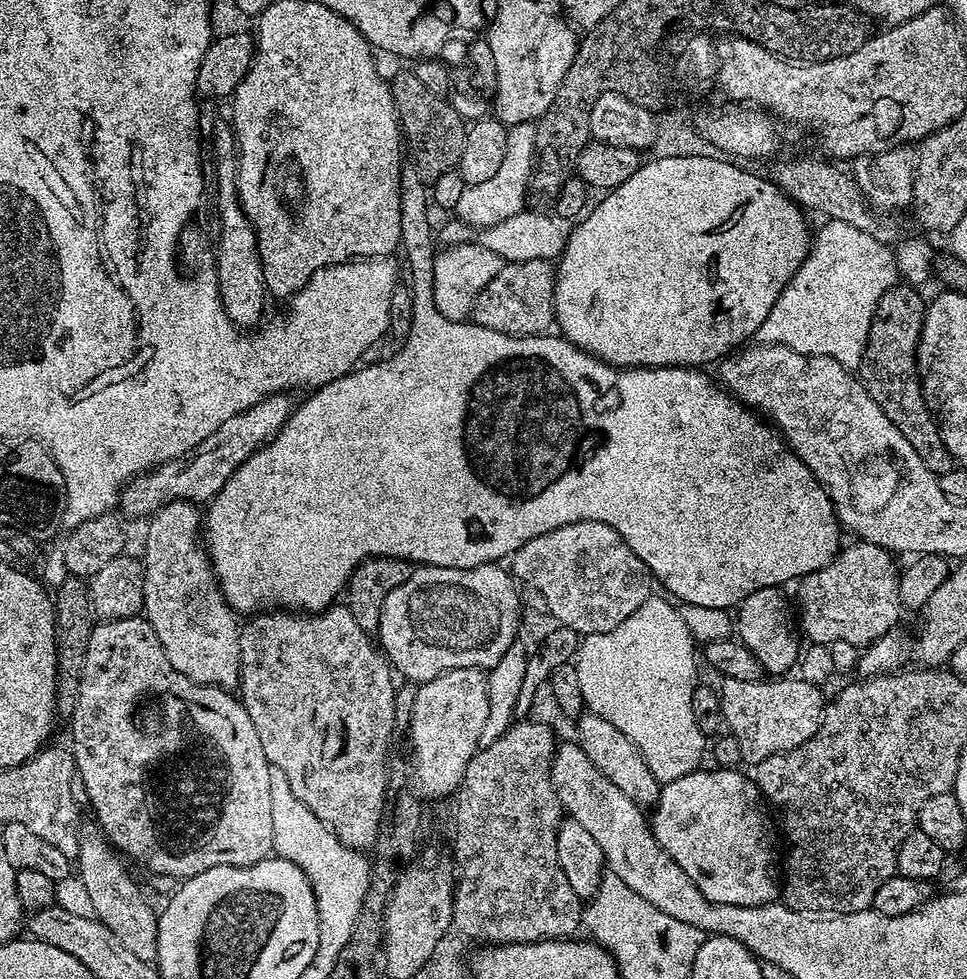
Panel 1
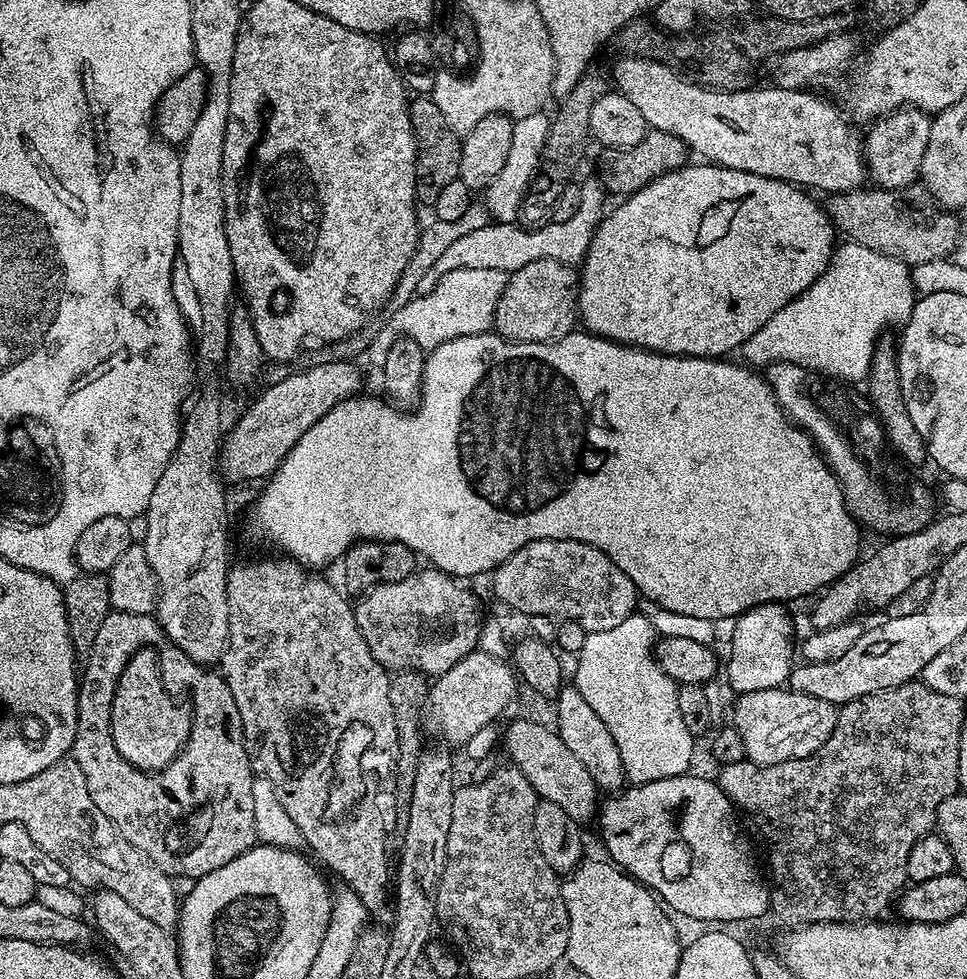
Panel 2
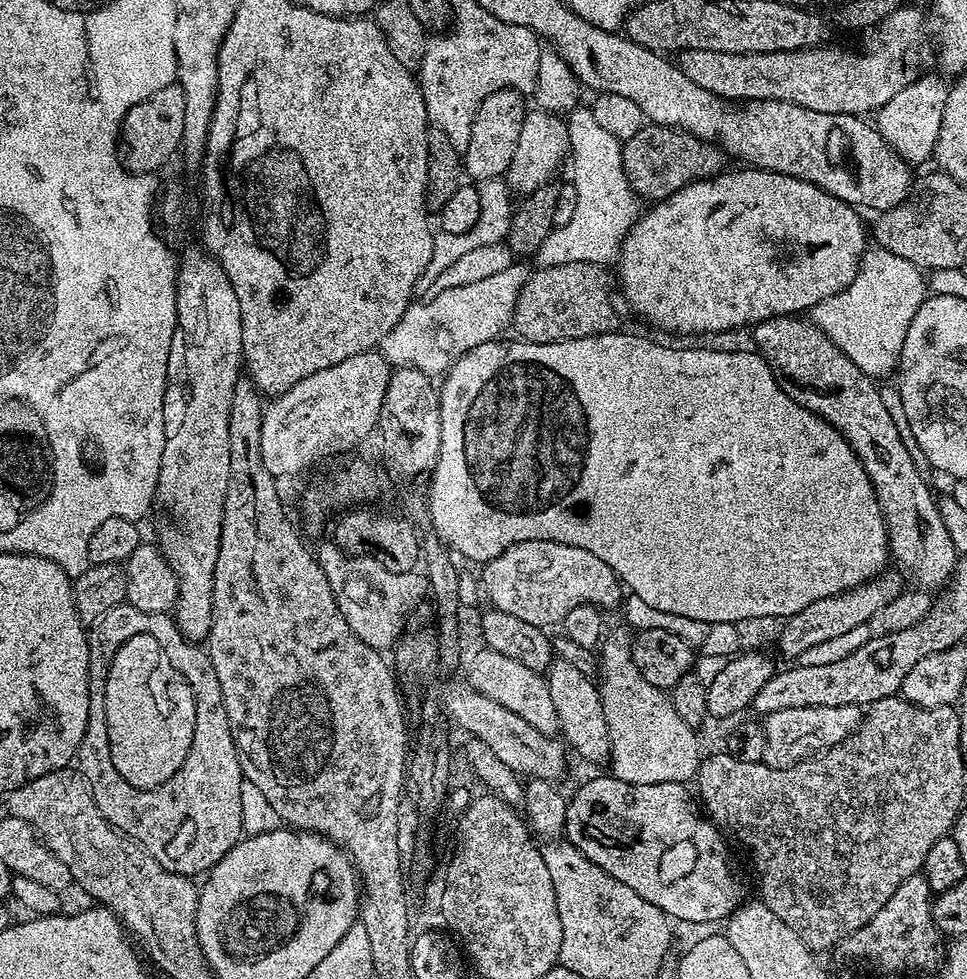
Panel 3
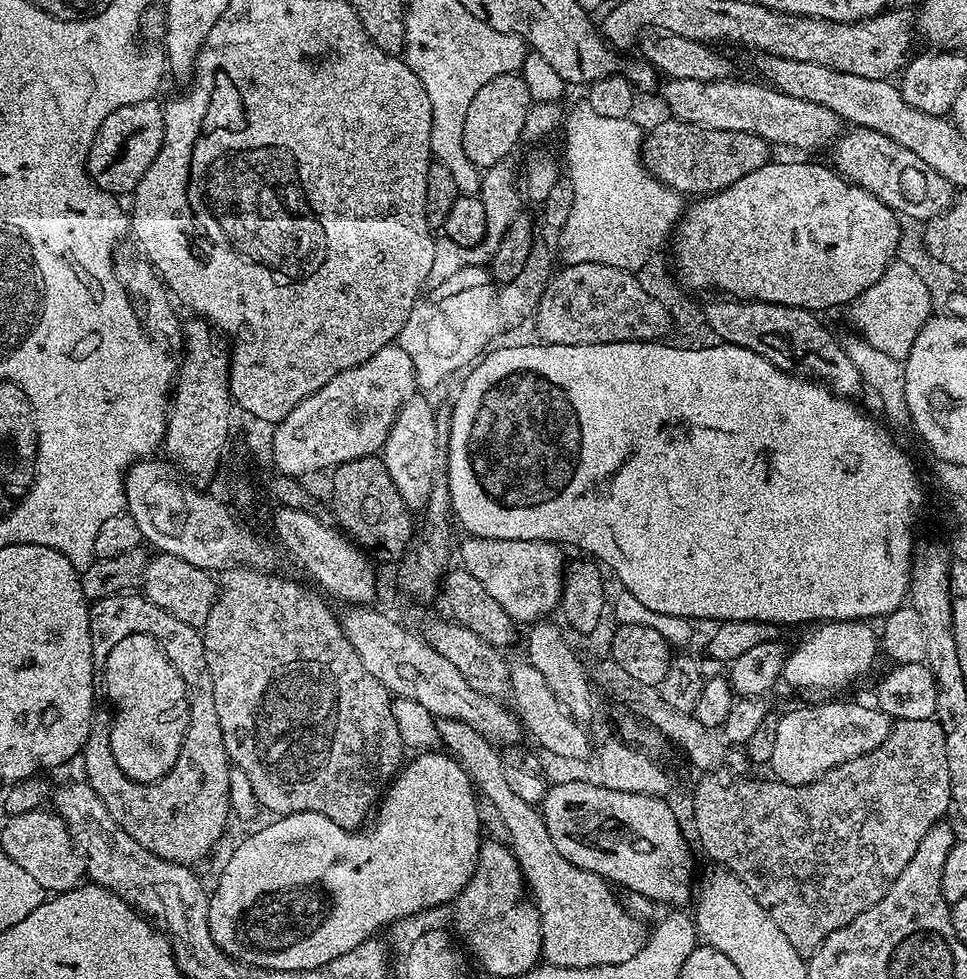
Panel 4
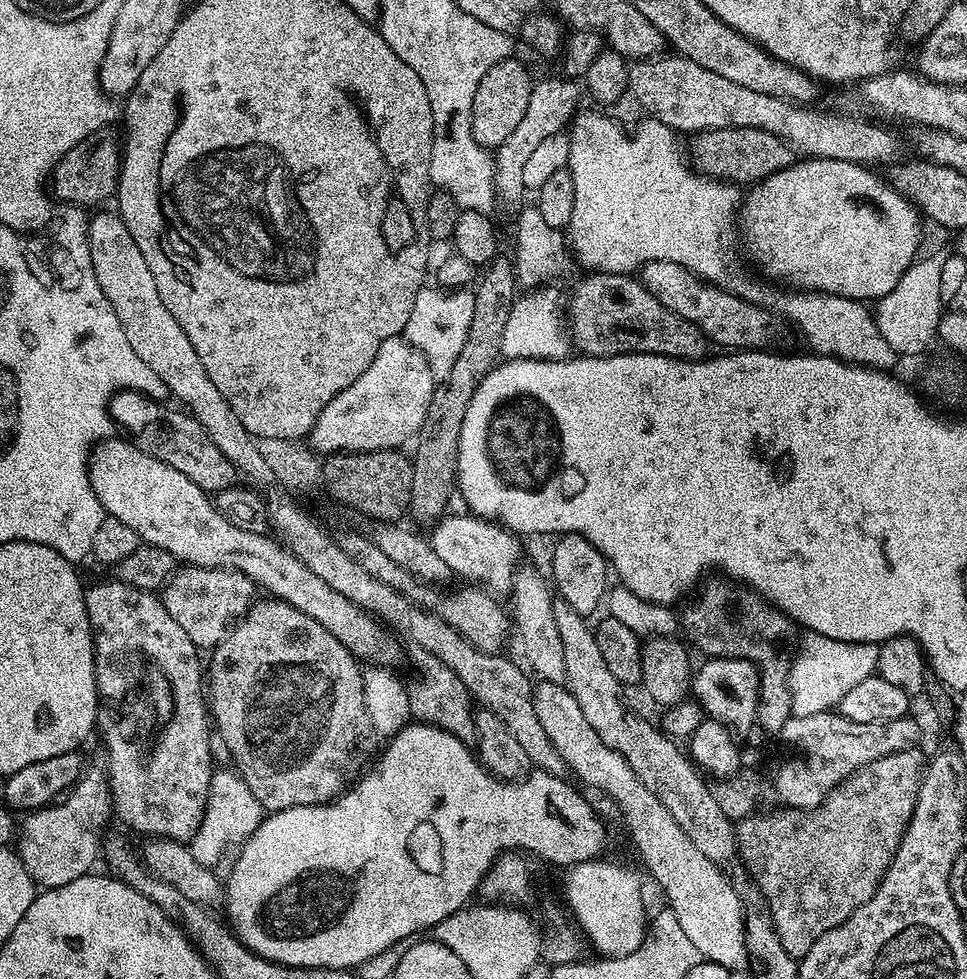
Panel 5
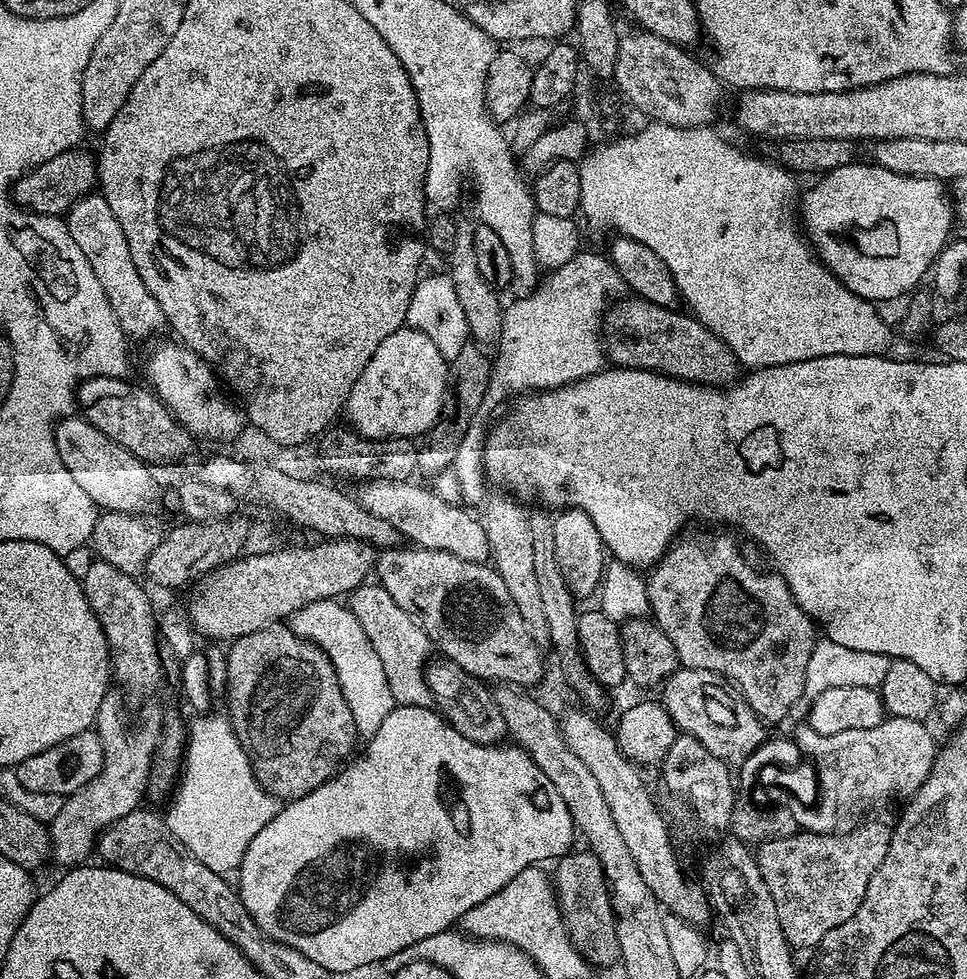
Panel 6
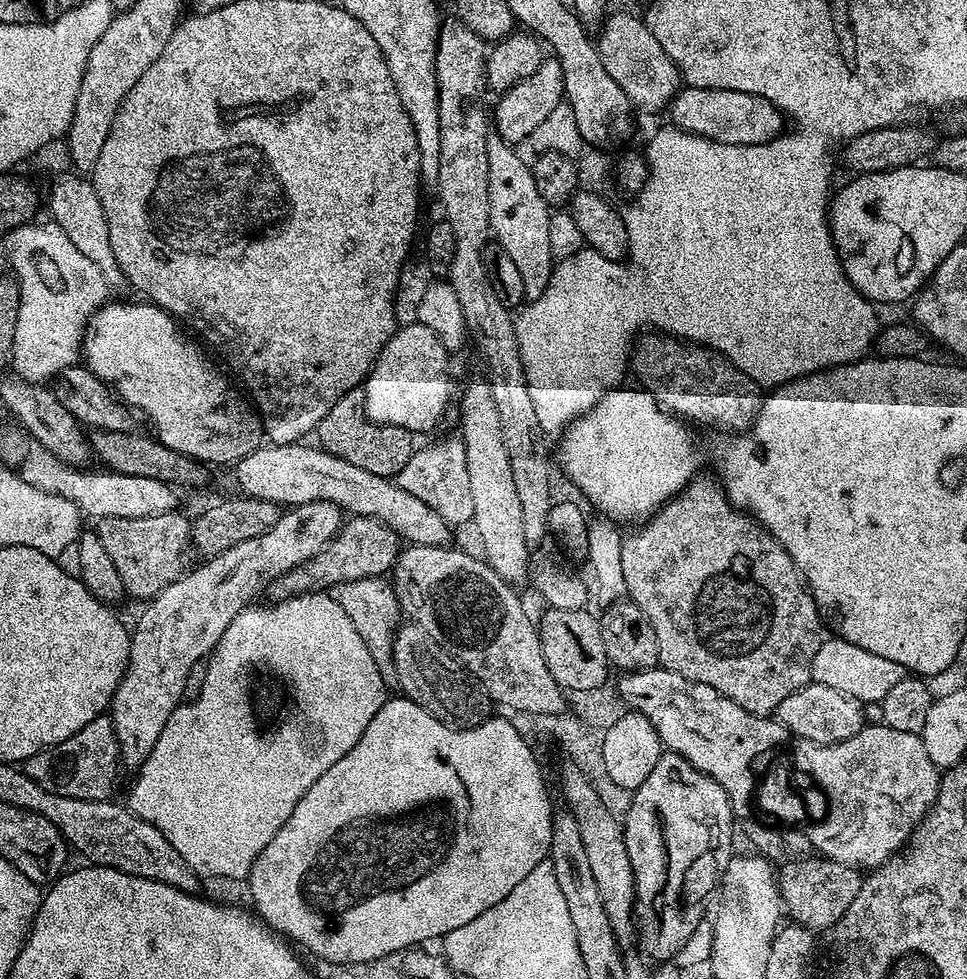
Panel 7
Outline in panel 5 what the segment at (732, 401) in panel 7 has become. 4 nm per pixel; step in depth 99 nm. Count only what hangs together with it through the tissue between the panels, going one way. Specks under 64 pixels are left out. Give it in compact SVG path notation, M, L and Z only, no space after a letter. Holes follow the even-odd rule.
M596 270L572 292L570 304L570 340L585 356L617 356L631 352L649 352L659 356L673 356L679 360L703 360L709 355L710 341L694 322L686 322L674 310L666 310L639 279L611 270Z

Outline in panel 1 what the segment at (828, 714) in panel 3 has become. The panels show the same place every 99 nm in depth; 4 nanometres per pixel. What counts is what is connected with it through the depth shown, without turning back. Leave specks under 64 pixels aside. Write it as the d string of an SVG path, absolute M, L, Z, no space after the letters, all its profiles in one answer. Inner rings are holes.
M772 678L768 680L770 681L769 684L764 684L765 682L751 684L750 682L738 682L737 680L724 680L723 683L721 683L722 686L719 685L718 691L720 694L720 710L722 713L722 720L726 725L727 731L738 742L738 746L740 747L740 759L745 765L748 763L748 766L755 766L758 762L762 762L774 754L794 750L798 746L805 744L805 742L807 742L810 738L814 738L814 734L818 731L818 729L820 729L820 722L824 718L824 710L826 707L826 696L823 696L823 694L820 693L821 689L815 684L811 684L801 678L794 678L794 680L788 679L790 678Z

